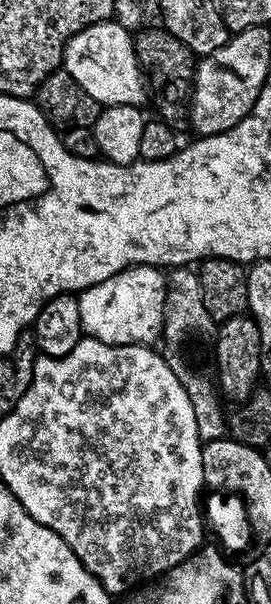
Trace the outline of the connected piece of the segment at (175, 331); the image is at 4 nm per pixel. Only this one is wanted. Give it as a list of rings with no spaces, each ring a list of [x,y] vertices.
[[[189,266],[172,269],[167,276],[167,303],[165,306],[165,327],[163,329],[164,343],[167,342],[169,345],[163,348],[163,355],[167,366],[179,378],[183,390],[187,390],[187,398],[191,398],[191,410],[195,410],[195,426],[202,441],[222,439],[227,432],[227,416],[224,411],[221,413],[222,401],[219,399],[219,392],[214,381],[210,377],[208,380],[207,377],[200,376],[181,357],[181,347],[188,342],[189,336],[212,337],[214,332],[215,323],[204,305],[198,273]]]

